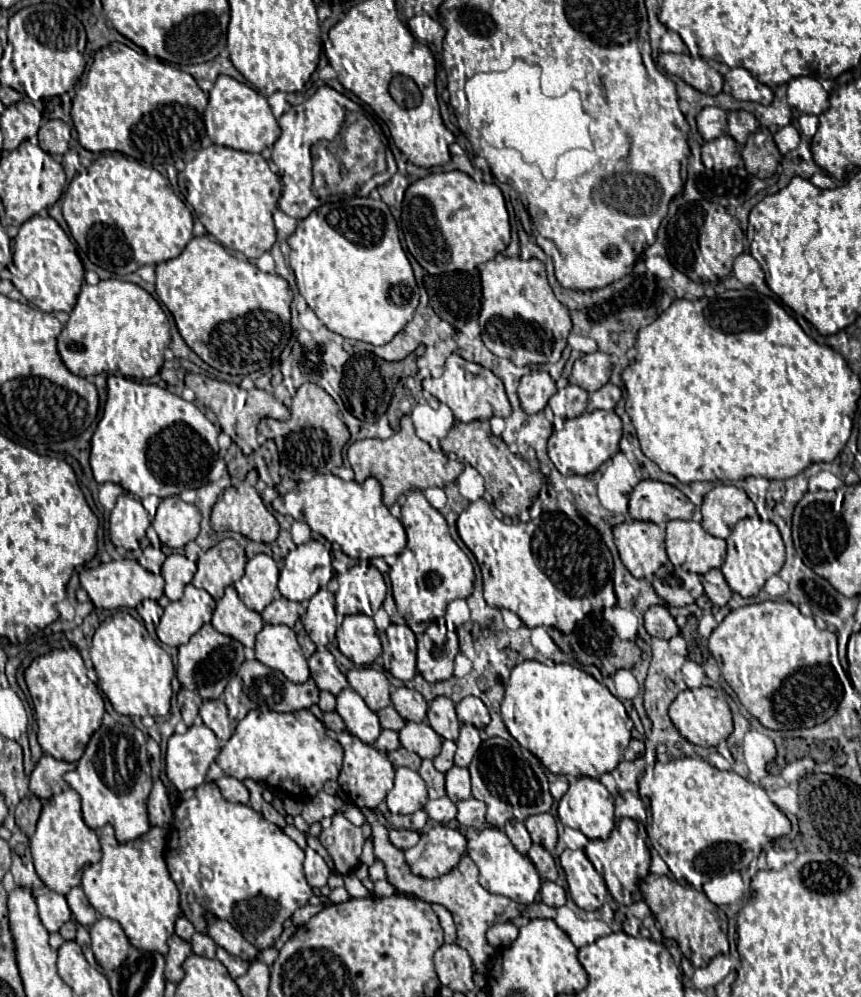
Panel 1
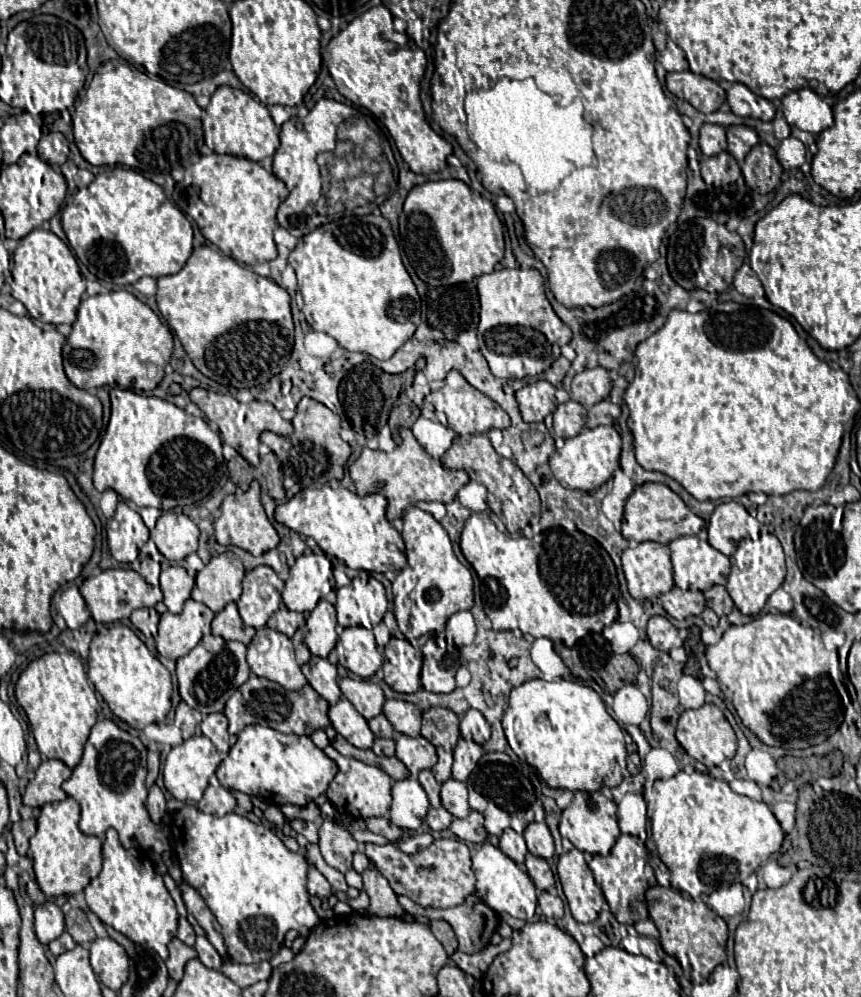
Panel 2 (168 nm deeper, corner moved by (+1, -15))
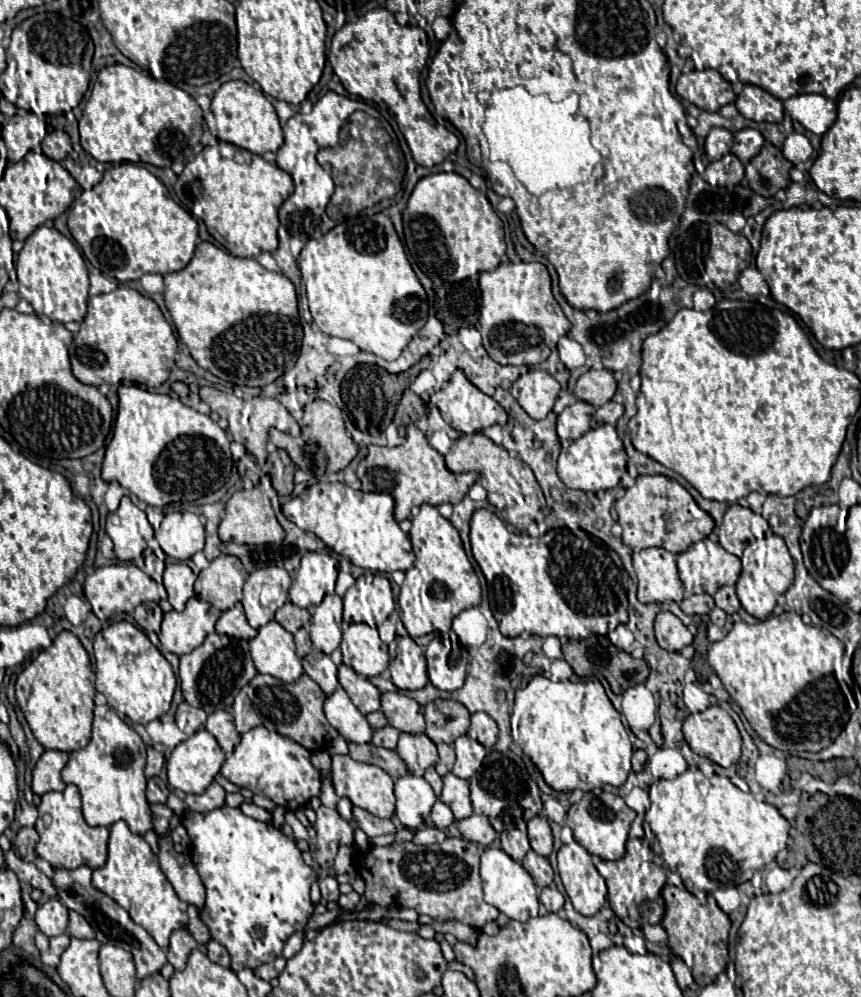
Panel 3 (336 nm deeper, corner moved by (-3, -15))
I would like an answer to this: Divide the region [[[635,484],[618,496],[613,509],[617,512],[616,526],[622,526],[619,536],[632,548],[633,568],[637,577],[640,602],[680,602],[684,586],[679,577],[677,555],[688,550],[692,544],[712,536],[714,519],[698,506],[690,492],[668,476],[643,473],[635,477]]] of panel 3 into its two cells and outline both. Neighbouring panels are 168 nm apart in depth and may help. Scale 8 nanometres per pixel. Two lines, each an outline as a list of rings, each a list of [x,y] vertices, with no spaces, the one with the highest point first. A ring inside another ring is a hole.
[[[643,473],[635,477],[635,484],[618,496],[613,509],[617,512],[616,526],[622,526],[619,536],[633,550],[664,548],[671,554],[682,554],[692,544],[712,536],[714,519],[698,506],[690,492],[668,476]]]
[[[646,548],[633,550],[632,558],[640,602],[680,602],[685,598],[677,555],[664,548]]]

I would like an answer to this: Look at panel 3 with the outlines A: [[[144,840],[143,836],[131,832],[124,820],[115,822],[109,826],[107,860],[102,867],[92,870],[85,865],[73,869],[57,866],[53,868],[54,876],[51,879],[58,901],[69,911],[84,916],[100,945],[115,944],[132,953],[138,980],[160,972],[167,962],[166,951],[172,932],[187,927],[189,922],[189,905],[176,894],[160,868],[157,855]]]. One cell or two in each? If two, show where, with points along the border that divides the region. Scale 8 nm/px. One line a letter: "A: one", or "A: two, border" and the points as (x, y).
A: two, border (93, 870), (91, 883), (115, 899), (127, 911), (127, 914), (165, 951)

